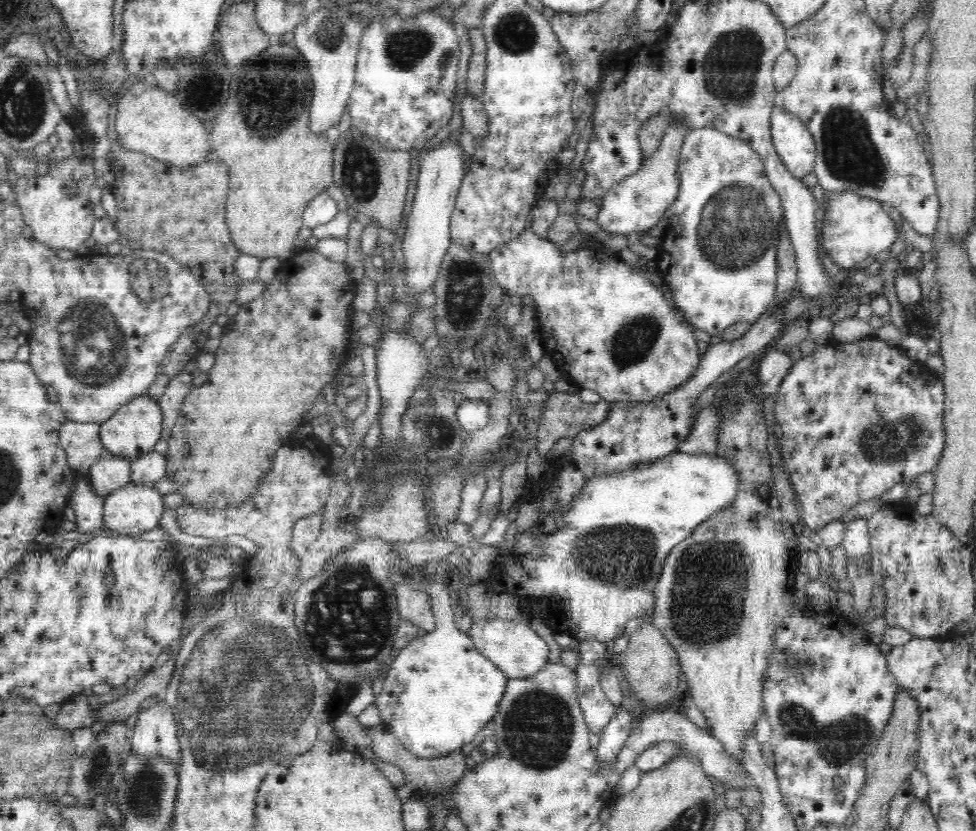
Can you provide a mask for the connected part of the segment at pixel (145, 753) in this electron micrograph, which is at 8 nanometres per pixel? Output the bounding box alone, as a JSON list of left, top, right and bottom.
[128,701,180,767]

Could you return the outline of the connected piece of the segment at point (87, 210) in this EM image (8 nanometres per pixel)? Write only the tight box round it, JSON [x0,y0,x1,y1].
[12,156,96,250]

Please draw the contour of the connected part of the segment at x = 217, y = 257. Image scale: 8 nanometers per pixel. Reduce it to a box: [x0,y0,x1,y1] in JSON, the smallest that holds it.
[111,141,242,378]

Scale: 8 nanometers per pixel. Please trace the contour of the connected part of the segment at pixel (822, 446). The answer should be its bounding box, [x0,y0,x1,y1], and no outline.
[775,338,946,534]

